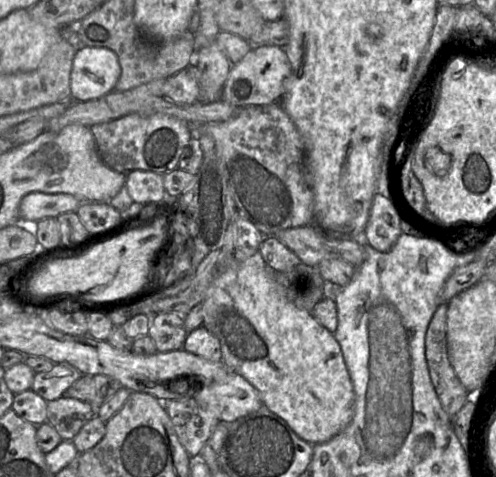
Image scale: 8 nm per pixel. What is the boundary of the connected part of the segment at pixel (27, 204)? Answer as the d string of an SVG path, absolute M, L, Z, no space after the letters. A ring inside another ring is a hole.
M32 192L20 201L19 221L25 225L34 225L43 218L56 218L66 212L76 212L82 202L87 201L67 193Z

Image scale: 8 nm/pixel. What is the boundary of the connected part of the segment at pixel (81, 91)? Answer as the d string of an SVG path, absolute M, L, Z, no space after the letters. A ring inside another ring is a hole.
M84 47L73 60L70 98L78 102L101 98L114 91L120 74L115 52L104 47Z

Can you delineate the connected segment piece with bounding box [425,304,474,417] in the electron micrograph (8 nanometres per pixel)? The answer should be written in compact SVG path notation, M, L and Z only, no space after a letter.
M440 304L428 325L425 356L431 382L444 411L453 417L472 398L450 362L446 337L447 304Z

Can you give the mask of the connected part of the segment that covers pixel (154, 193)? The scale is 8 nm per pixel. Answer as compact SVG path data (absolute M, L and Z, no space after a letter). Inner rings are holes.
M134 170L126 174L125 186L135 203L159 202L166 198L162 174Z

